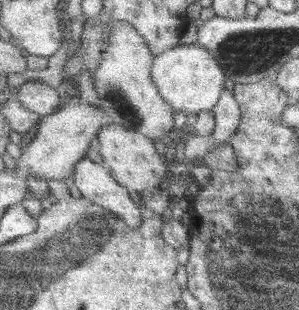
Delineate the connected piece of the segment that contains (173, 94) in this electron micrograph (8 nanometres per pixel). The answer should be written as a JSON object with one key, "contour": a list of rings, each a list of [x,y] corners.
{"contour":[[[198,43],[178,45],[166,50],[156,58],[152,65],[152,79],[155,80],[160,94],[175,108],[185,114],[212,111],[226,88],[227,72],[220,67],[215,56]]]}

